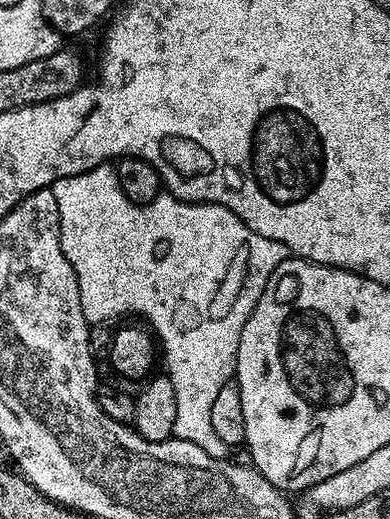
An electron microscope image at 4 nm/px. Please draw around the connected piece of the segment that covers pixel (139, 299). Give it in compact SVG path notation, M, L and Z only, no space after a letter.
M110 163L97 166L93 170L89 170L85 174L77 174L76 176L70 176L69 178L61 178L56 184L50 187L52 194L57 198L57 210L59 211L59 237L61 238L61 250L65 250L65 258L69 258L69 266L73 266L73 274L77 274L77 290L81 290L81 310L85 314L88 325L96 326L95 324L103 324L106 320L111 320L114 316L123 316L126 312L136 312L139 316L144 316L148 320L146 323L149 325L150 331L157 337L158 347L161 349L161 360L167 363L165 368L165 375L170 380L177 376L177 388L173 390L179 390L178 394L199 394L201 402L203 400L211 400L211 392L219 393L221 386L232 383L233 380L233 357L237 354L237 346L241 342L241 330L245 326L247 316L253 314L253 306L257 306L257 302L261 298L261 294L265 290L265 286L269 282L269 278L273 274L273 270L277 270L277 266L281 266L281 262L285 262L289 259L289 253L287 247L281 242L273 242L269 238L265 238L261 234L257 234L253 230L249 230L249 226L245 226L245 222L241 222L241 218L237 218L237 214L233 214L225 206L220 204L189 204L184 201L178 200L176 196L170 194L161 194L151 204L134 204L129 202L129 198L125 198L125 194L121 194L121 182L117 182L117 174L114 167Z

